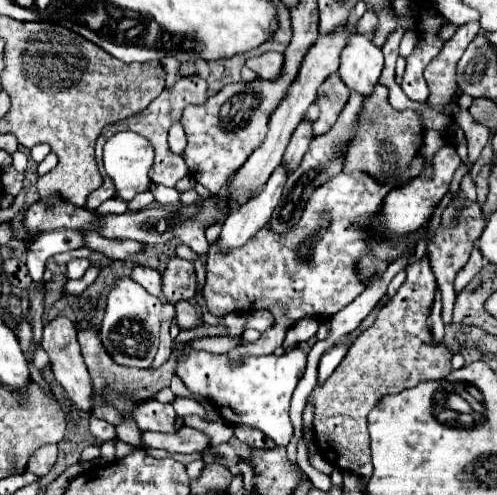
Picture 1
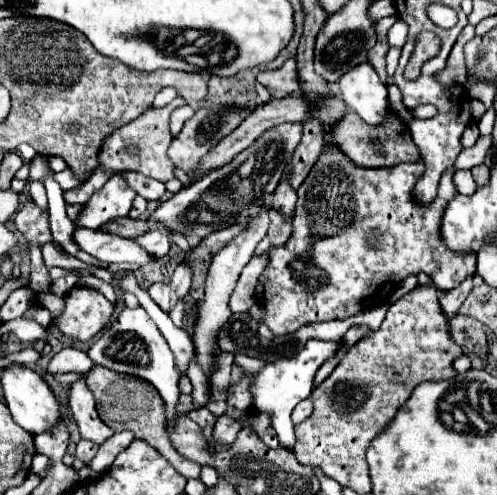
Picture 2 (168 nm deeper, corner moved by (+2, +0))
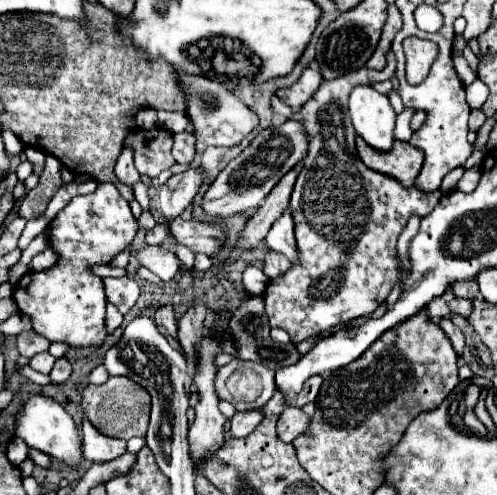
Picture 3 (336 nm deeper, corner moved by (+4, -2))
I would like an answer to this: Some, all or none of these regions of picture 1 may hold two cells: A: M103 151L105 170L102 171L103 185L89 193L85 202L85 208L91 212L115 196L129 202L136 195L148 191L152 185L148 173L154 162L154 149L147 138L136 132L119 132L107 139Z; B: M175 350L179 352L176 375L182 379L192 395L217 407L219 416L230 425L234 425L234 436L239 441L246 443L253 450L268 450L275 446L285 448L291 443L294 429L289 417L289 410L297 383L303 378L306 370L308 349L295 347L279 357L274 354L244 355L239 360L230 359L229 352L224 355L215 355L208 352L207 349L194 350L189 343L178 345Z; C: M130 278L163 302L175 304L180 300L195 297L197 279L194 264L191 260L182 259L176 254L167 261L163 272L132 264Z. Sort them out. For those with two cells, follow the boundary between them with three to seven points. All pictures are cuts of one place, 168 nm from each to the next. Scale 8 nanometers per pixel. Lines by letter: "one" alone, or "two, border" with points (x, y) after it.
A: two, border (105, 170), (113, 182), (116, 195)
B: two, border (234, 426), (240, 424), (253, 426), (261, 430), (275, 445)
C: two, border (161, 272), (160, 293), (166, 301)

